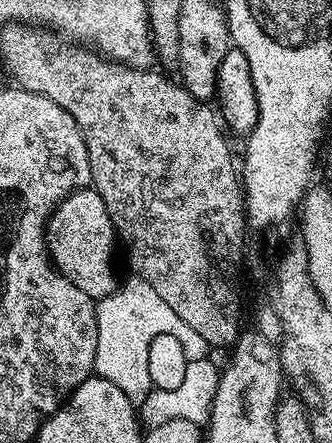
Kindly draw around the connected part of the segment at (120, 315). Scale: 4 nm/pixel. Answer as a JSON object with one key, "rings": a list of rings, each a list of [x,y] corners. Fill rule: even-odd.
{"rings":[[[136,277],[122,282],[117,290],[107,297],[96,300],[97,305],[97,348],[95,349],[95,365],[93,370],[96,378],[111,381],[121,392],[139,405],[153,392],[151,372],[147,366],[147,352],[151,350],[151,341],[163,333],[171,333],[181,339],[187,357],[191,359],[204,359],[210,353],[210,346],[187,321],[181,320],[179,313],[147,285],[147,281]]]}

